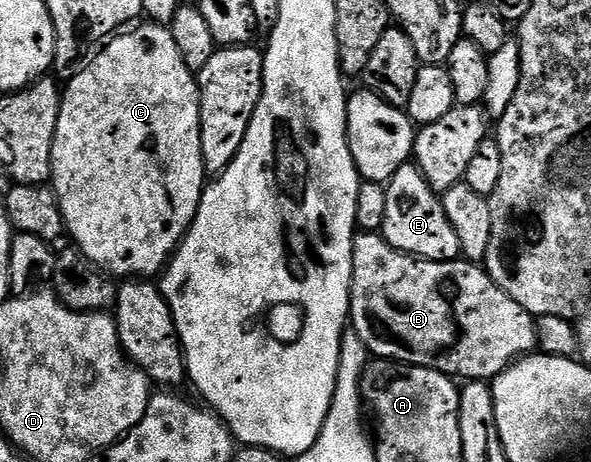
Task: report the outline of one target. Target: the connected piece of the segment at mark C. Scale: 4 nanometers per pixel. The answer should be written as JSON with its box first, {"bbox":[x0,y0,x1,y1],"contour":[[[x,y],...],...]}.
{"bbox":[50,20,208,280],"contour":[[[151,20],[145,24],[147,26],[138,24],[125,32],[113,35],[79,69],[78,75],[65,83],[62,90],[60,116],[56,120],[56,136],[52,144],[52,172],[50,173],[52,189],[58,198],[62,215],[66,221],[67,235],[72,242],[74,238],[73,245],[82,251],[89,262],[93,262],[98,269],[122,280],[150,280],[163,273],[164,267],[169,263],[179,242],[185,236],[186,229],[196,216],[198,205],[202,199],[202,191],[208,182],[200,144],[200,100],[202,95],[198,88],[195,71],[190,70],[188,64],[184,64],[184,56],[180,56],[180,48],[176,48],[176,40],[172,40],[169,25],[158,25],[157,22]]]}

